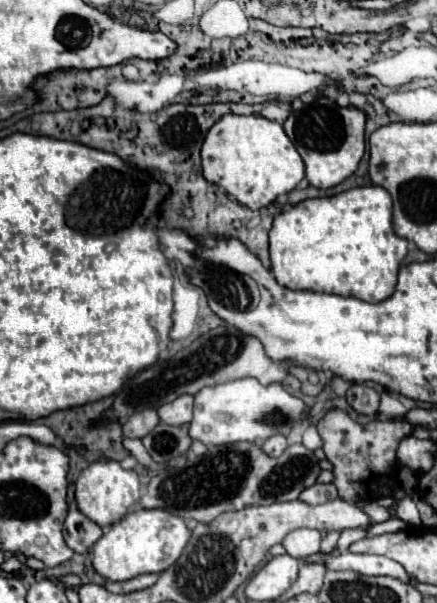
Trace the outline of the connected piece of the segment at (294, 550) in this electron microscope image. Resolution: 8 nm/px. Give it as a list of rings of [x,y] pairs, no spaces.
[[[298,528],[282,540],[282,546],[294,558],[314,554],[320,550],[320,532],[312,530],[312,528]]]

